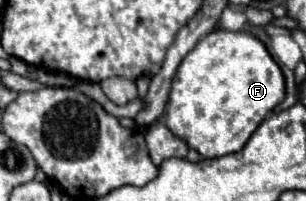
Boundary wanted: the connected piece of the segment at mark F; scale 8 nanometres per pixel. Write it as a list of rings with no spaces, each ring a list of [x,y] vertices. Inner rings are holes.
[[[213,30],[203,36],[179,64],[165,108],[165,126],[175,136],[185,140],[189,148],[197,150],[203,158],[219,158],[241,150],[251,138],[253,130],[267,118],[267,112],[281,104],[283,98],[285,78],[281,74],[281,68],[255,36],[231,30]]]

